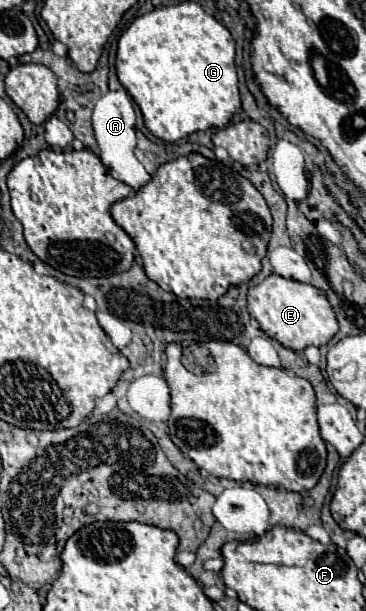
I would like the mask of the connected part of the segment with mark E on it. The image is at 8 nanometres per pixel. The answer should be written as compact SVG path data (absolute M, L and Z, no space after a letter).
M268 275L264 281L248 289L248 311L268 337L292 351L302 351L308 345L326 345L338 331L334 309L324 291L280 275Z

